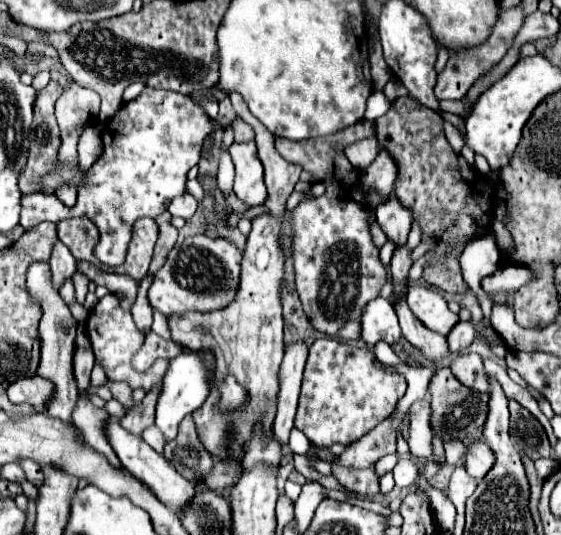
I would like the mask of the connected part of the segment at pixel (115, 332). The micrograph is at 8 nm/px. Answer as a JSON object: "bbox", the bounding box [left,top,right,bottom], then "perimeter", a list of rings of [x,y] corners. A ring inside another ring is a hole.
{"bbox":[87,294,169,392],"perimeter":[[[115,294],[103,296],[97,302],[97,306],[89,312],[87,334],[89,334],[91,346],[93,346],[95,358],[105,366],[105,374],[107,374],[109,380],[113,380],[113,382],[127,382],[131,386],[131,390],[143,388],[145,392],[151,392],[153,386],[161,384],[161,378],[165,376],[167,366],[169,366],[169,360],[167,358],[157,360],[147,372],[135,372],[131,368],[131,356],[141,348],[145,334],[135,326],[131,312],[129,310],[123,310],[119,306],[119,298]]]}

